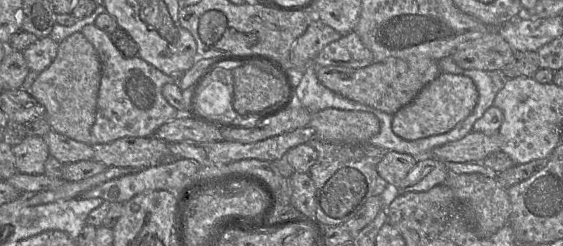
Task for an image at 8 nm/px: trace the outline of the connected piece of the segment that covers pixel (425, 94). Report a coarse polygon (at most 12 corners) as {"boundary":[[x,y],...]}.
{"boundary":[[440,73],[393,114],[404,140],[450,131],[474,109],[464,75]]}

